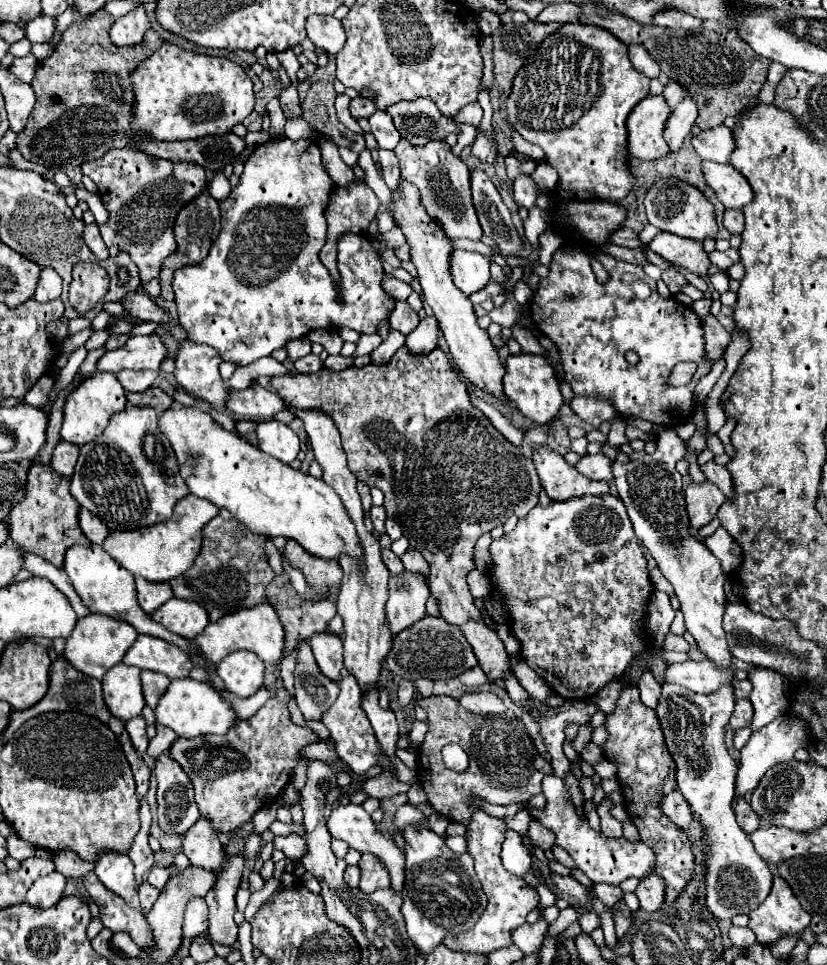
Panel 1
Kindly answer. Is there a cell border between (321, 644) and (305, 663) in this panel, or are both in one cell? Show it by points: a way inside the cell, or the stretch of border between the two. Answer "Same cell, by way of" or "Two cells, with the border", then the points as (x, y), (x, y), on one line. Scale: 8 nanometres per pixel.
Two cells, with the border (307, 640), (314, 652), (314, 657), (318, 667), (320, 667), (320, 671), (326, 677), (339, 682)

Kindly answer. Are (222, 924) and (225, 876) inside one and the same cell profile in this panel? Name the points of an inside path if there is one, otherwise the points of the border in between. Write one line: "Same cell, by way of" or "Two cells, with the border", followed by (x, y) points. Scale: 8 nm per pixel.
Same cell, by way of (225, 900)

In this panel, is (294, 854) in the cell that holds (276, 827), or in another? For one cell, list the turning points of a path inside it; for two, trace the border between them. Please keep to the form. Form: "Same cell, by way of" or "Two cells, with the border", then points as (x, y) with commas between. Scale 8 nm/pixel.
Two cells, with the border (276, 836), (288, 836), (291, 834), (303, 836)

